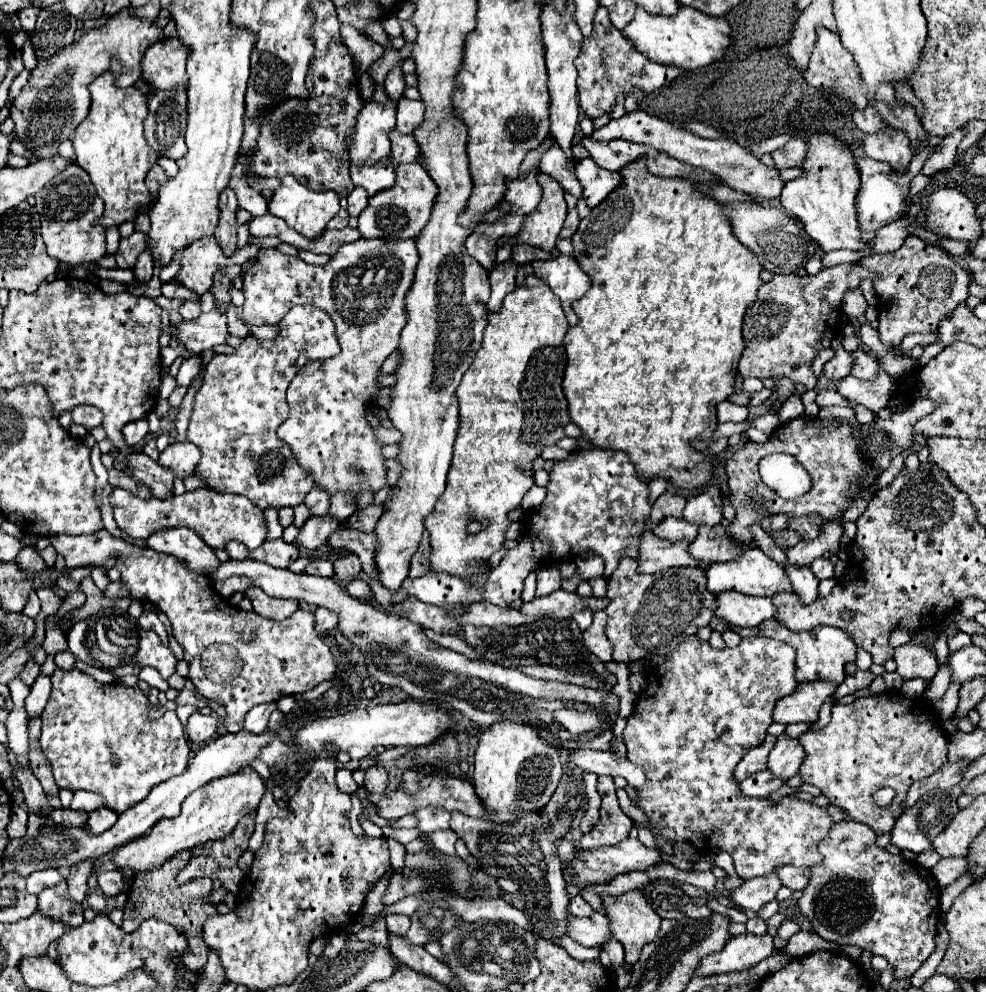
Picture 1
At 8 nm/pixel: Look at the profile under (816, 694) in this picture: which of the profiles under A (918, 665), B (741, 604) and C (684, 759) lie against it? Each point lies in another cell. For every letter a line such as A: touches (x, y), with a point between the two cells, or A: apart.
A: apart
B: apart
C: touches (780, 699)

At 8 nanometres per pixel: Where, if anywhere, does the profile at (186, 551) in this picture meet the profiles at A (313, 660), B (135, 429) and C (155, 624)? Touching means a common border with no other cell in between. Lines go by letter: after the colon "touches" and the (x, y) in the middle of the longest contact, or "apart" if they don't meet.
A: touches (179, 560)
B: apart
C: apart

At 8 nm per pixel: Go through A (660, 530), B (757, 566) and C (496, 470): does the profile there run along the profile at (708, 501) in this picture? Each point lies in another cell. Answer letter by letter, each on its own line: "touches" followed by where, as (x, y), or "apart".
A: touches (690, 521)
B: apart
C: apart

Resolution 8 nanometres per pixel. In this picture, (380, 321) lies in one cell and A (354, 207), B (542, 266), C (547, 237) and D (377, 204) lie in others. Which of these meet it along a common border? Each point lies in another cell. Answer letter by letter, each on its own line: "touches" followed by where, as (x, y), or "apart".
A: apart
B: apart
C: apart
D: touches (386, 239)

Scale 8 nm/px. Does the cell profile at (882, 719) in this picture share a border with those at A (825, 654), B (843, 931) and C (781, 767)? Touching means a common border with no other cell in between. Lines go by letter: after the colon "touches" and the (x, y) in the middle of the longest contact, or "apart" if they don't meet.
A: apart
B: touches (866, 825)
C: touches (803, 754)

